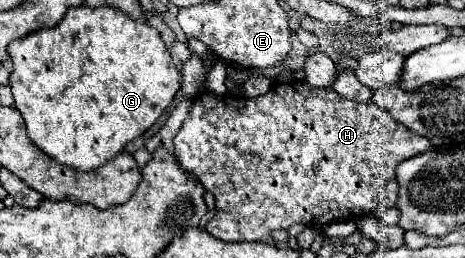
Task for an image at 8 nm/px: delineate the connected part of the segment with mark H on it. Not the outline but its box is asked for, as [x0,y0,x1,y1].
[174,81,430,241]

